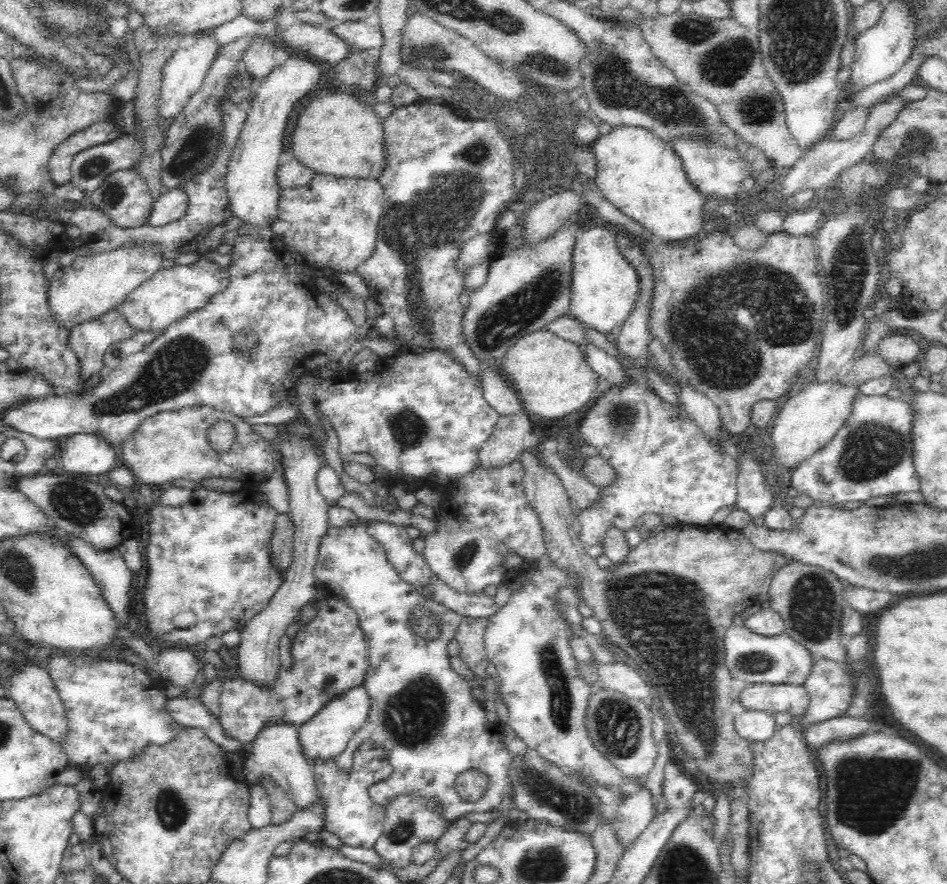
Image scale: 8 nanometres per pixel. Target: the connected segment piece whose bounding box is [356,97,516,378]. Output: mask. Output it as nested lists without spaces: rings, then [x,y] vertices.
[[[426,97],[394,108],[384,120],[384,127],[388,158],[386,168],[378,178],[384,189],[384,214],[379,223],[374,253],[357,266],[356,272],[368,287],[371,299],[376,300],[383,312],[392,318],[396,335],[406,337],[406,346],[449,350],[481,378],[477,359],[459,334],[464,309],[459,302],[462,276],[456,265],[462,244],[476,234],[495,230],[500,214],[514,201],[516,184],[512,160],[515,149],[496,121],[464,117],[452,102],[432,101]]]

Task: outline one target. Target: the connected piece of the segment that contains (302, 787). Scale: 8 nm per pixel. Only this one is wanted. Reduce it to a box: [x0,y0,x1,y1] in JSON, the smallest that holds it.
[244,725,317,808]

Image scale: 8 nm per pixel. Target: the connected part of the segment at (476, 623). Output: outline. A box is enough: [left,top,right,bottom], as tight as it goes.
[454,616,489,680]

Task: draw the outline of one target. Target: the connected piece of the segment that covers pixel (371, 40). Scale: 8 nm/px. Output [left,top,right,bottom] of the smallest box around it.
[332,20,384,50]

